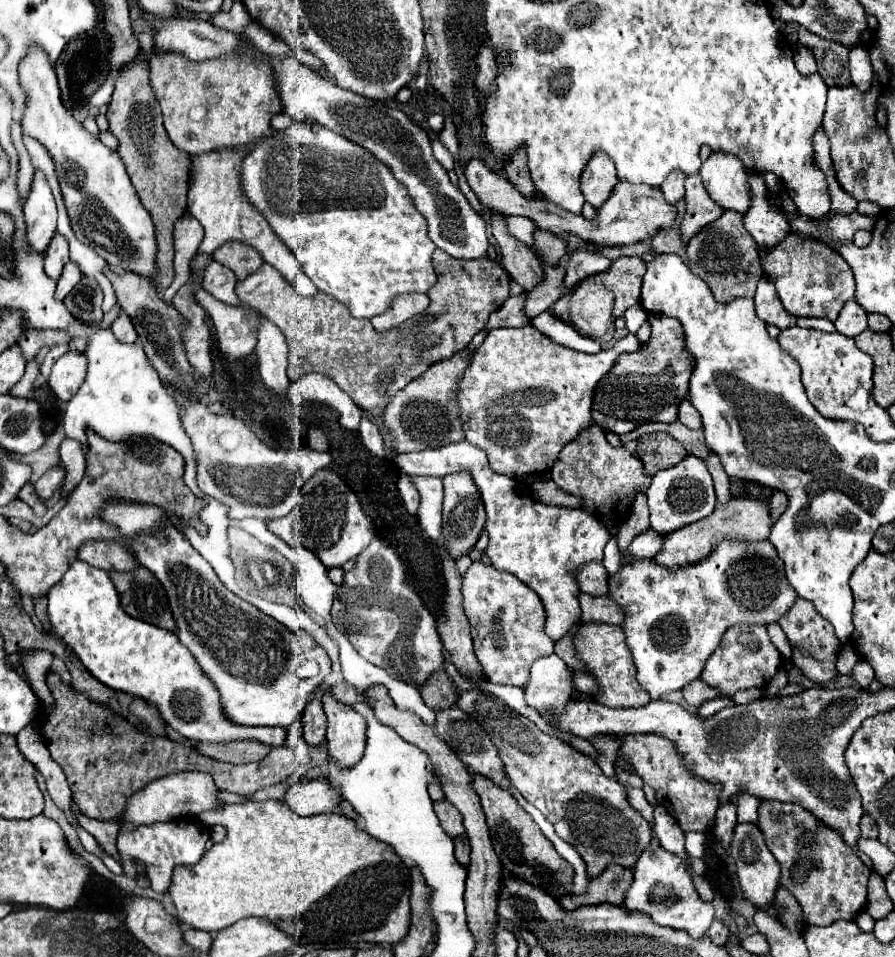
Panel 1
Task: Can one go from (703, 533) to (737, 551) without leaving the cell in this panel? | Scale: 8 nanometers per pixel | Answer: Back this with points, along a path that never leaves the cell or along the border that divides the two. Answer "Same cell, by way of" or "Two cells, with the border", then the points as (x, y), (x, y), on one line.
Two cells, with the border (698, 562), (704, 559), (705, 555), (710, 555), (710, 552), (713, 552), (718, 547), (718, 544), (724, 540), (744, 539), (746, 542), (763, 541)

